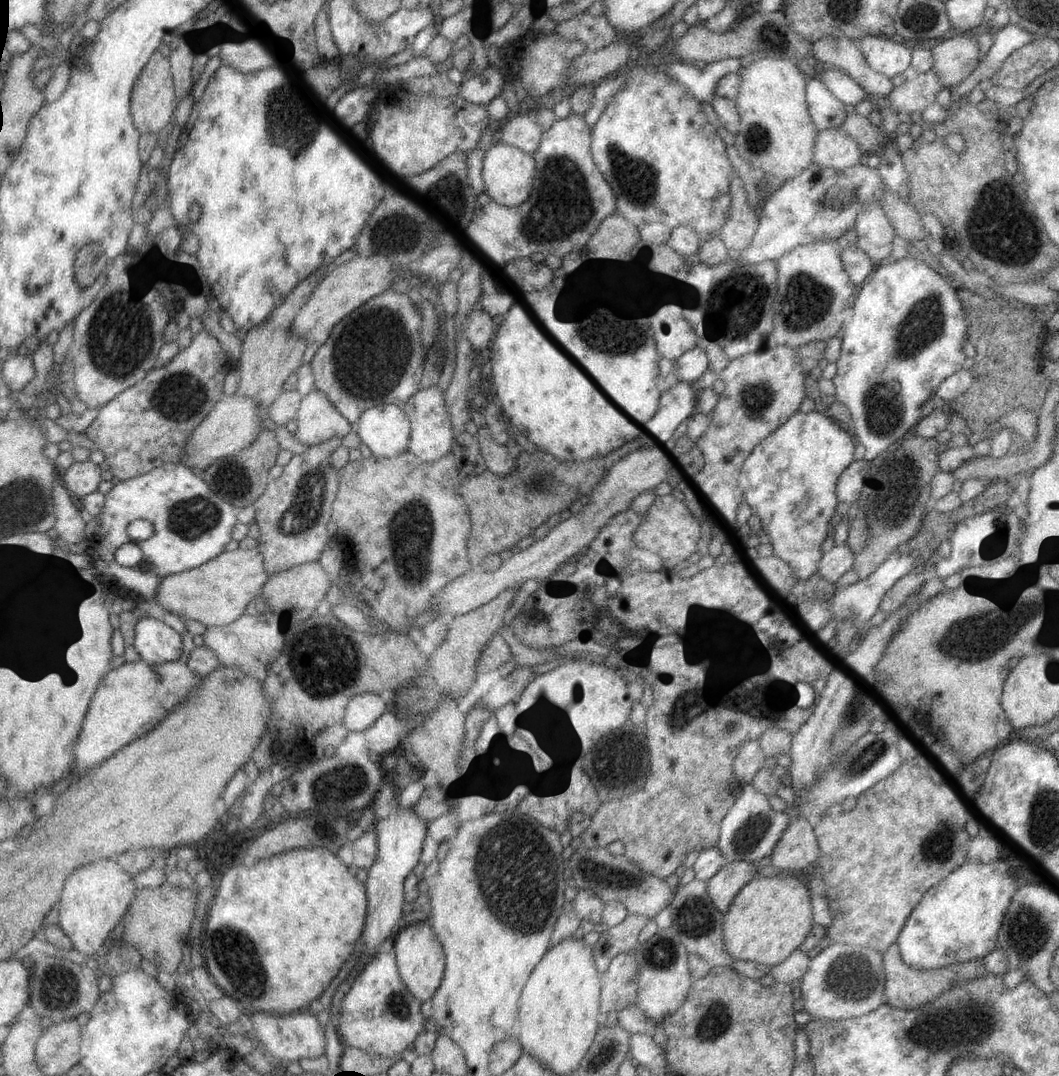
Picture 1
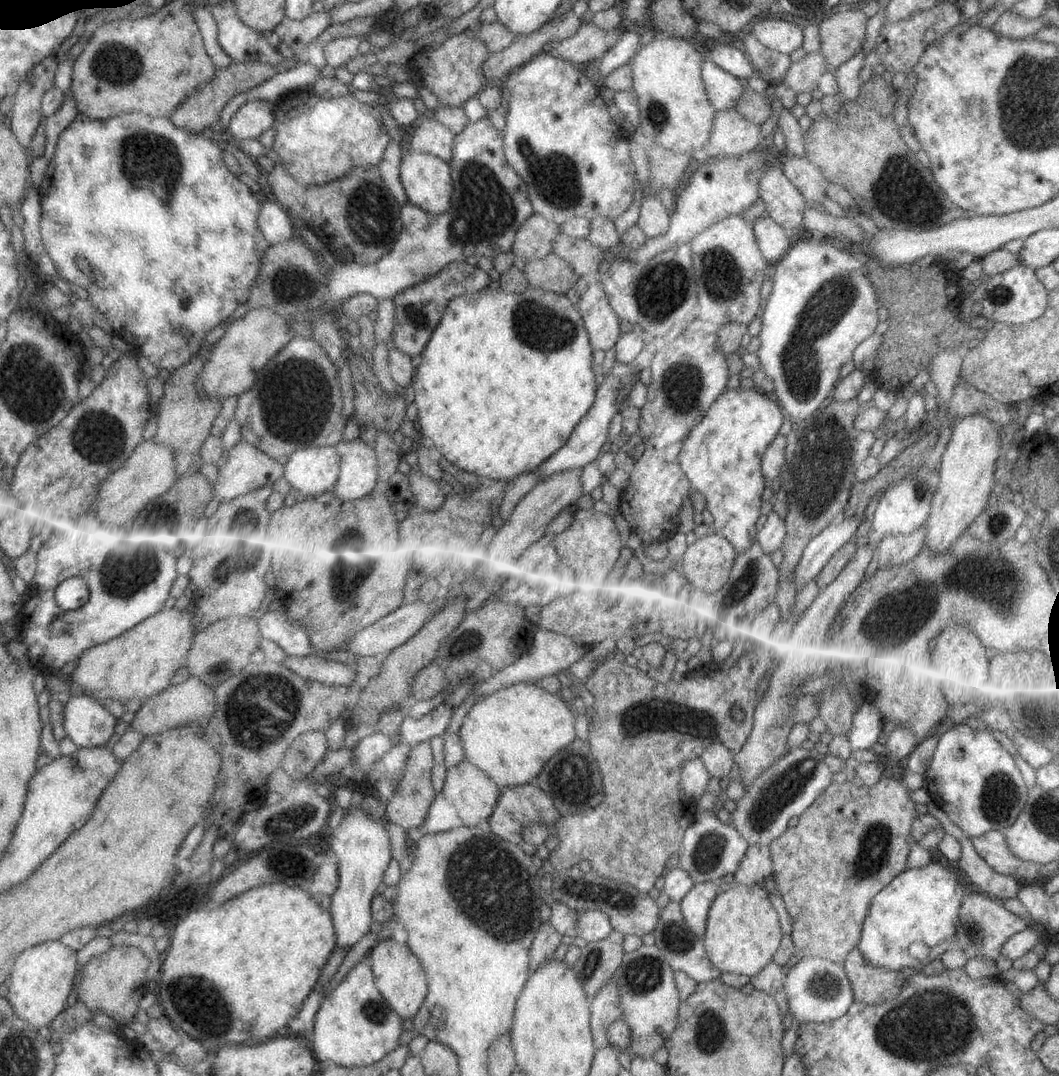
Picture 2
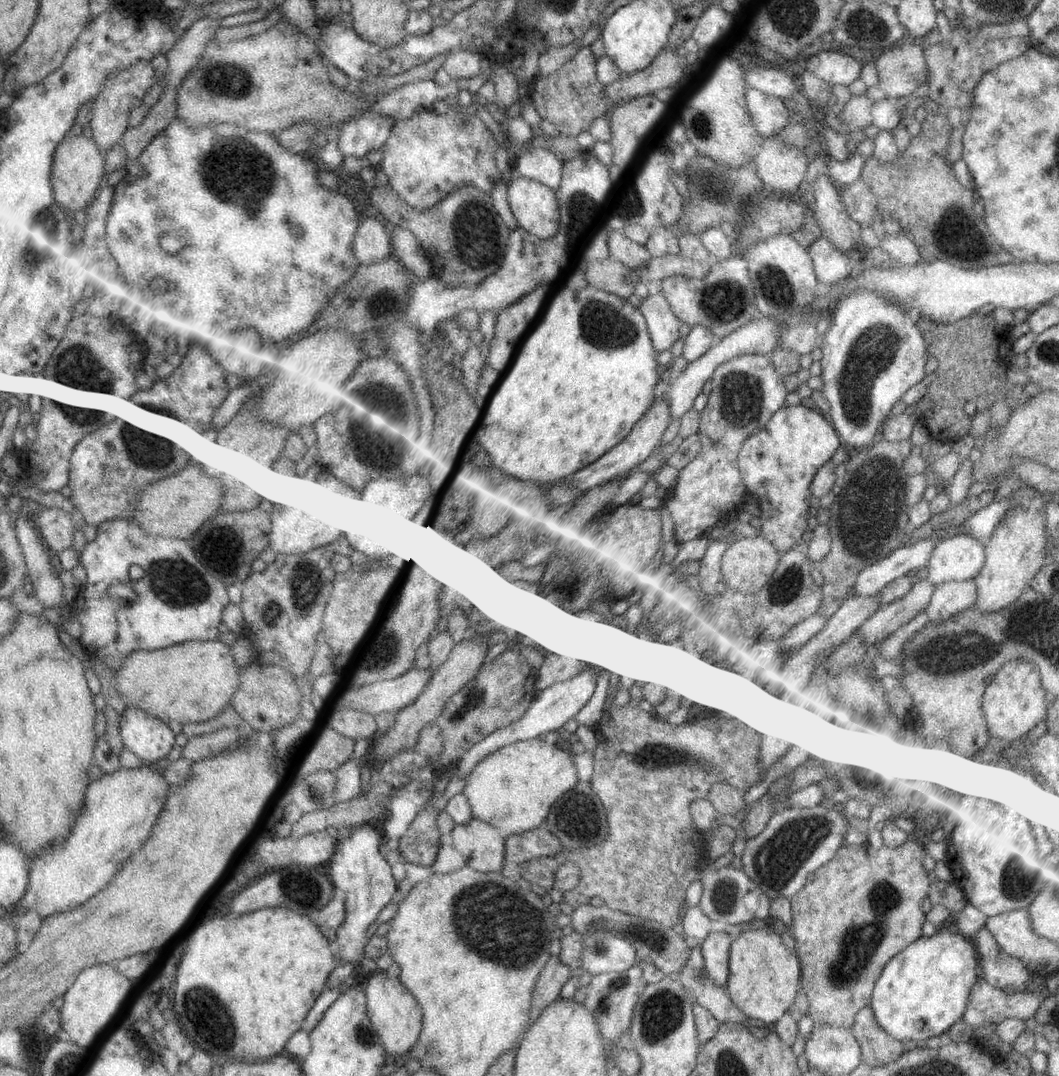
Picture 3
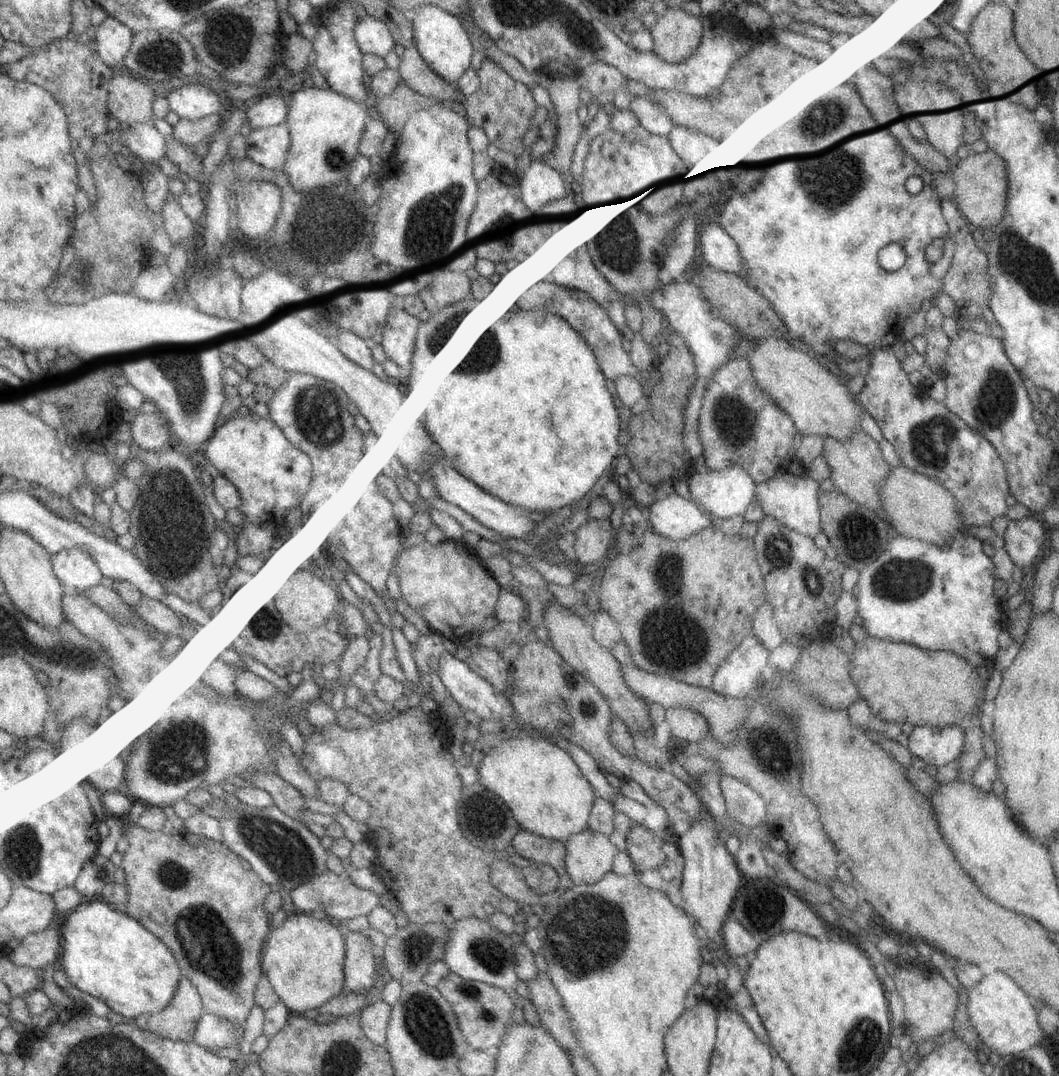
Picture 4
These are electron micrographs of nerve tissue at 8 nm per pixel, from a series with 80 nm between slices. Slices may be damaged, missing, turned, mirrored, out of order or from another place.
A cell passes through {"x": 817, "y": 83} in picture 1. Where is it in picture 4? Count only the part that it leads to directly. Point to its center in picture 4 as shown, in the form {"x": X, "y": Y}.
{"x": 268, "y": 145}

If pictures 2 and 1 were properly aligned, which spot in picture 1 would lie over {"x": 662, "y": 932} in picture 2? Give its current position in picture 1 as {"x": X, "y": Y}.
{"x": 680, "y": 916}

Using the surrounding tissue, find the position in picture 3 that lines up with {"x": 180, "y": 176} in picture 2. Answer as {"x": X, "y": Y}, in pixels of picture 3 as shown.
{"x": 280, "y": 190}

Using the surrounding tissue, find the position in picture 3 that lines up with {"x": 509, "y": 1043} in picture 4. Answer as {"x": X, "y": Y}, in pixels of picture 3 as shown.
{"x": 583, "y": 1033}

